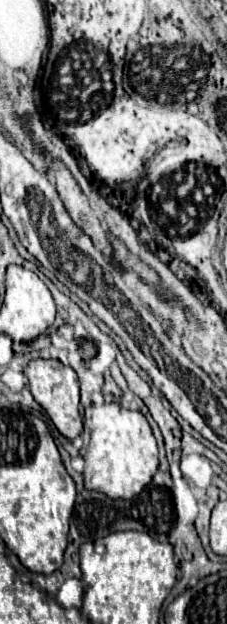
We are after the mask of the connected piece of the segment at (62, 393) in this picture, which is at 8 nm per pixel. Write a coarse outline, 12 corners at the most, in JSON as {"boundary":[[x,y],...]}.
{"boundary":[[58,359],[24,369],[28,389],[70,441],[82,433],[80,381]]}

